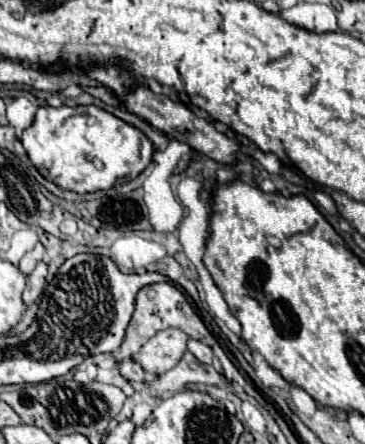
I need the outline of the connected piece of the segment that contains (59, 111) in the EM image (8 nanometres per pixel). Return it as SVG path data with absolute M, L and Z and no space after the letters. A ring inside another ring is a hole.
M41 106L33 124L23 130L21 144L43 178L77 194L109 190L121 178L139 176L155 152L141 130L97 106ZM99 162L101 170L97 168Z

